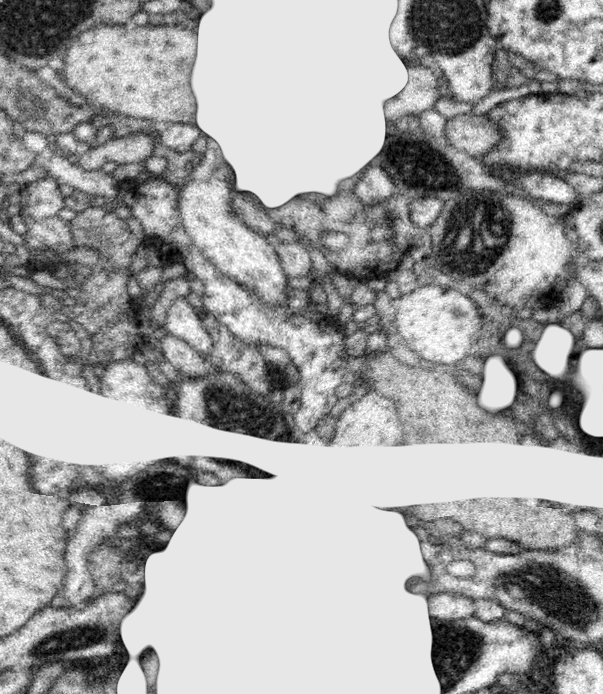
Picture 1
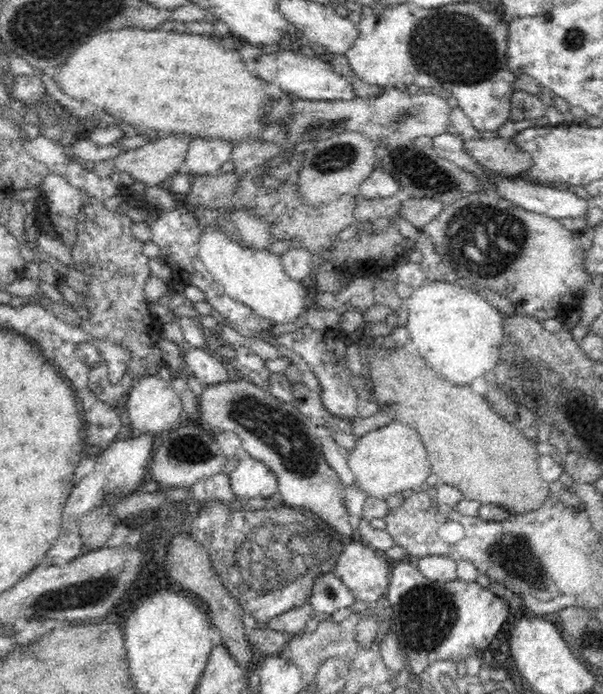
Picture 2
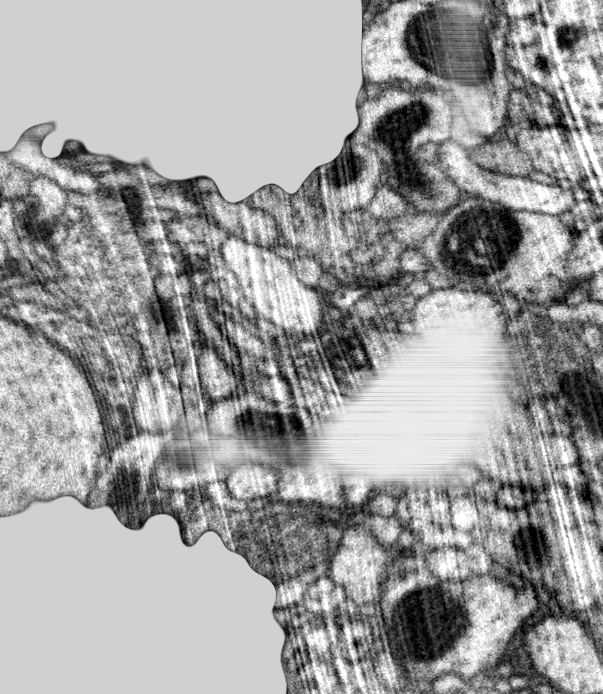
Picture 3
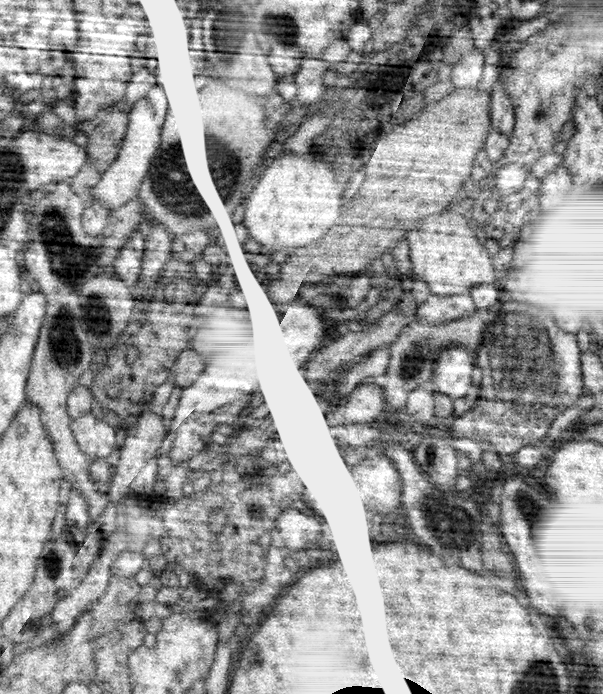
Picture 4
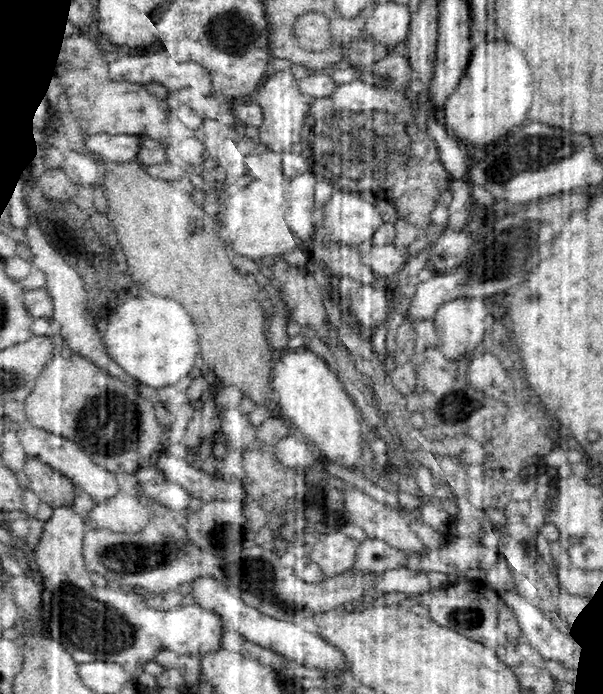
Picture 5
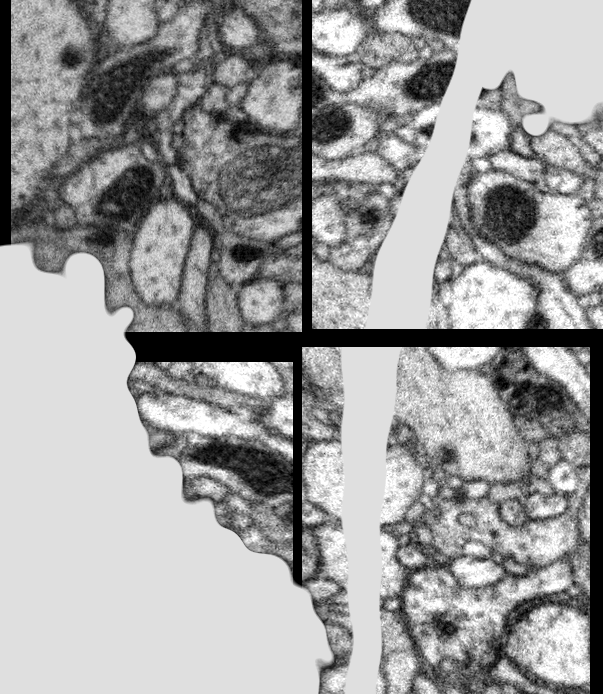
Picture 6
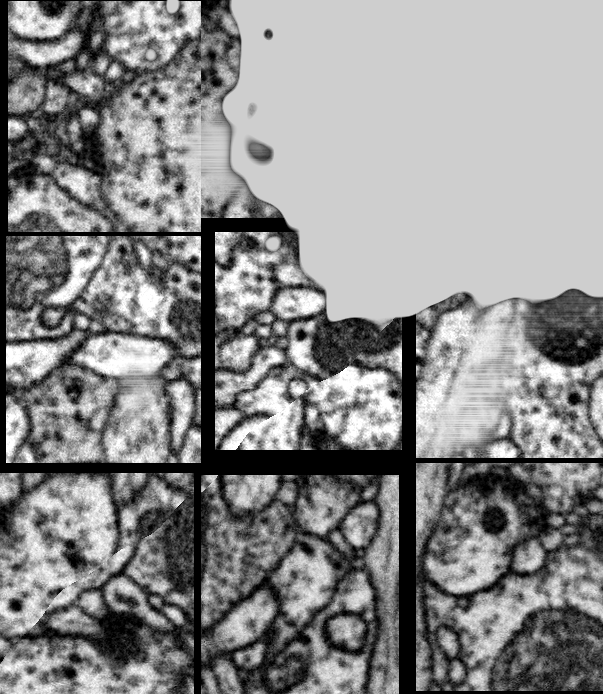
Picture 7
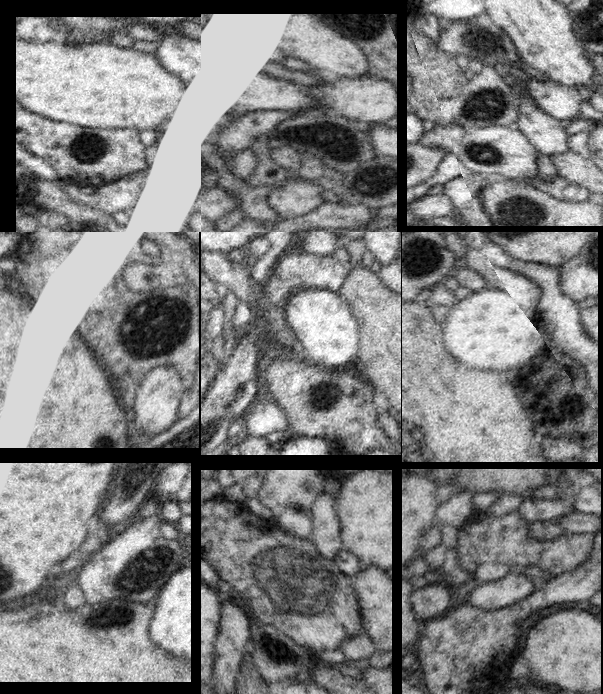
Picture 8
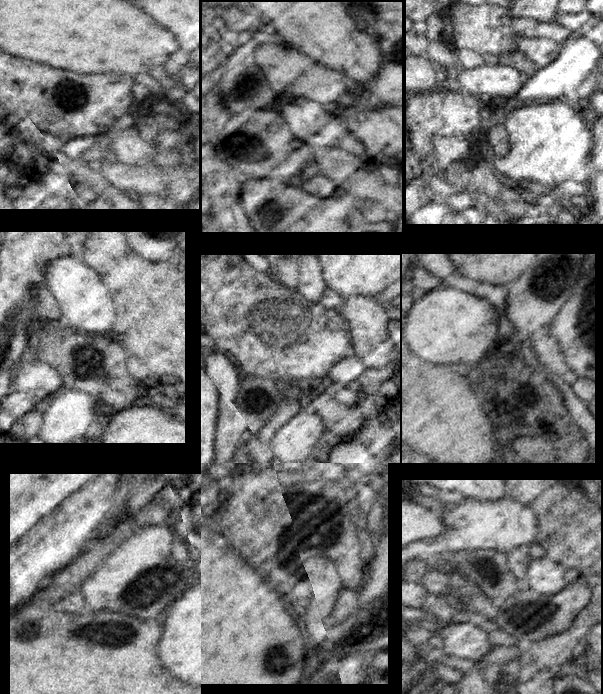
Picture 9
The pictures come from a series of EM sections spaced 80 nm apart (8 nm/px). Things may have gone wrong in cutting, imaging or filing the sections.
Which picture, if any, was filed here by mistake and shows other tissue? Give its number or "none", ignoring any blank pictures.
7

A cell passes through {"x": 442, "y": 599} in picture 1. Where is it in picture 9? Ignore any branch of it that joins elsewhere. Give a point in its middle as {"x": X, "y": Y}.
{"x": 487, "y": 80}

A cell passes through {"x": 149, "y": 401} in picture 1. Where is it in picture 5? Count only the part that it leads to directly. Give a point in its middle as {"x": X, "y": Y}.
{"x": 460, "y": 324}

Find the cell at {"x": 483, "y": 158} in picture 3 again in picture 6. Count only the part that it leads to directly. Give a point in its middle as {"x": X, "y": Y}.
{"x": 557, "y": 150}

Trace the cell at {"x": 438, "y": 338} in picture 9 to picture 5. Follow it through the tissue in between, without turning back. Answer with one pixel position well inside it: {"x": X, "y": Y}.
{"x": 153, "y": 338}

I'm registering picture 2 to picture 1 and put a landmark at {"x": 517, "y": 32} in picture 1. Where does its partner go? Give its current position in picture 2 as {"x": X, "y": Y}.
{"x": 535, "y": 66}

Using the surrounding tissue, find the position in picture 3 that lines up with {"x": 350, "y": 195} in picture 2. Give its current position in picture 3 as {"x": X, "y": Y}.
{"x": 355, "y": 217}

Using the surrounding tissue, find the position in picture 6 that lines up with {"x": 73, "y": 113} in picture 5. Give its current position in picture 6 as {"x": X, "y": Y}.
{"x": 584, "y": 529}

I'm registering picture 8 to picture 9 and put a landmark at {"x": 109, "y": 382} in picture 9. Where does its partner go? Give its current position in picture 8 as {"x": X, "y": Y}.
{"x": 350, "y": 423}

